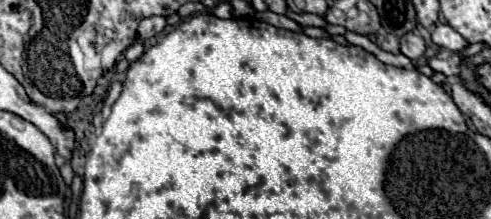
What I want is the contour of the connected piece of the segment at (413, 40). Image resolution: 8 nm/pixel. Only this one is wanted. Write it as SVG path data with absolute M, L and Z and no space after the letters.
M407 34L401 38L401 52L405 56L409 56L411 60L417 60L419 56L423 56L425 52L425 42L421 36L413 36L413 34Z

